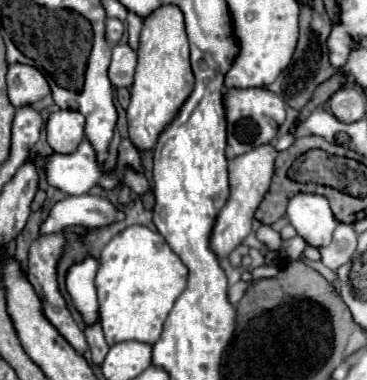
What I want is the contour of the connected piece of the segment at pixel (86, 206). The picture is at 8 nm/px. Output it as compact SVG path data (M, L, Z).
M96 195L66 197L50 209L50 215L40 227L40 235L60 233L68 227L78 227L78 225L88 229L98 229L120 219L124 219L124 213L112 207L104 197Z

